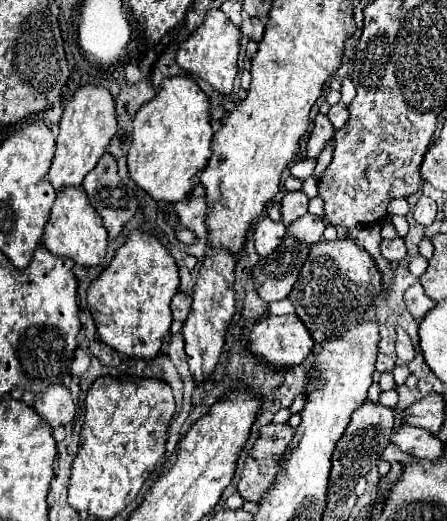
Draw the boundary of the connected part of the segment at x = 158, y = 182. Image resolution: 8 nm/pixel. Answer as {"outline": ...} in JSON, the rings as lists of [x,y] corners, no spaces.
{"outline":[[[189,76],[165,78],[155,98],[143,104],[133,118],[133,142],[127,154],[129,176],[153,200],[183,200],[199,184],[199,176],[211,158],[211,138],[205,92]]]}

